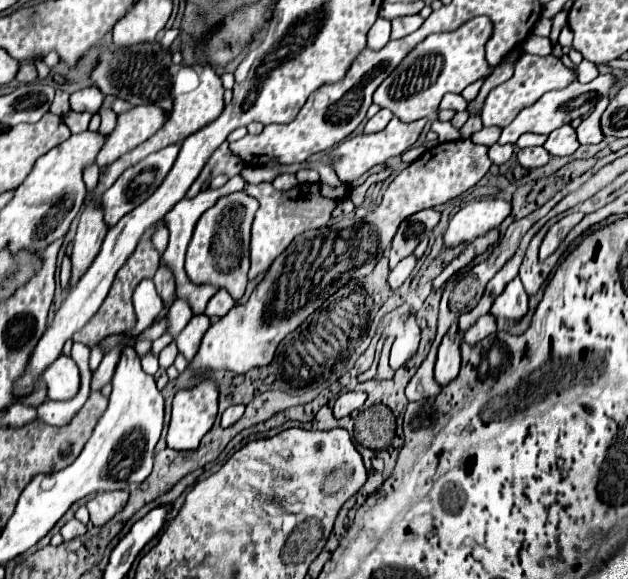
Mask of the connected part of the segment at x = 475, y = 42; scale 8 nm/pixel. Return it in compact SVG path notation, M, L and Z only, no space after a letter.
M474 17L450 33L428 35L380 83L374 93L374 103L390 109L404 123L412 123L422 117L434 117L440 99L446 93L462 93L470 83L490 77L492 71L484 59L484 45L490 37L492 21L488 17Z

